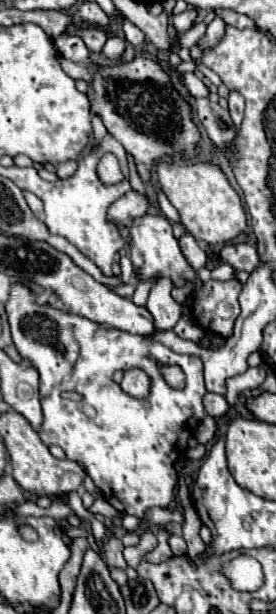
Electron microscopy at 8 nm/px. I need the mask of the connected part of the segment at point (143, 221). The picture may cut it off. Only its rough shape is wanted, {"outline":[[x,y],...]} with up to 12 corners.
{"outline":[[164,215],[130,225],[130,257],[140,279],[194,281]]}

